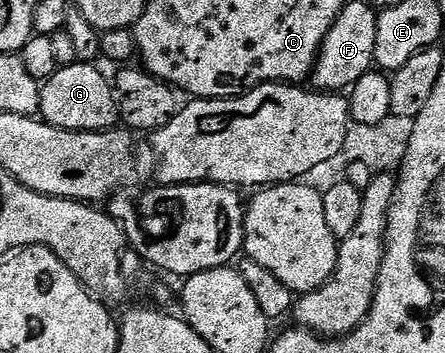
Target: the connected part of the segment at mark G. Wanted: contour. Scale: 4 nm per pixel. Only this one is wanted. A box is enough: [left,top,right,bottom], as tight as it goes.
[41,62,120,131]

